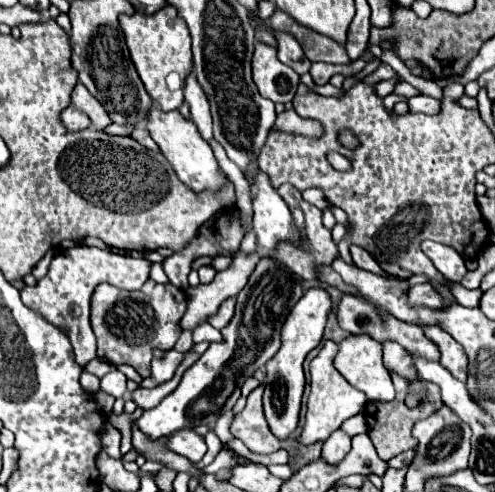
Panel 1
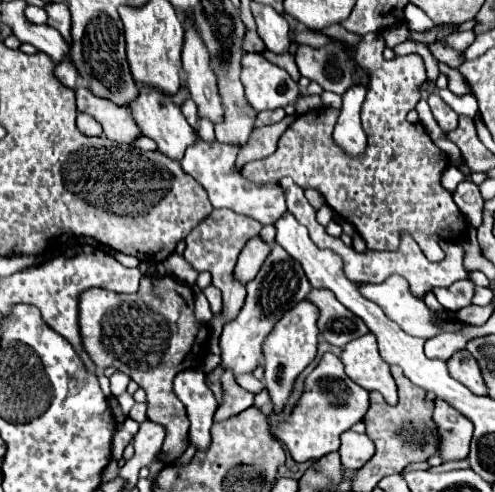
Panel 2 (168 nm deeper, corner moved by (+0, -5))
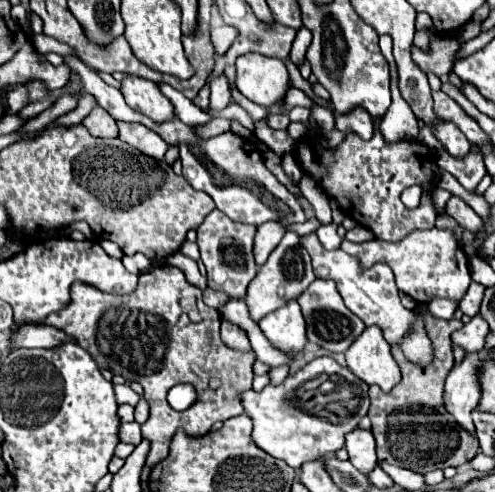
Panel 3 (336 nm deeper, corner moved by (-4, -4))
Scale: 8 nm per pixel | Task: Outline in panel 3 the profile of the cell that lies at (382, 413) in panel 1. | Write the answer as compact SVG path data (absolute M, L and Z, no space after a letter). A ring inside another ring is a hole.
M426 316L426 328L430 340L434 342L434 362L426 368L406 362L406 358L402 358L402 352L398 348L392 348L392 356L398 362L402 372L400 384L390 394L382 392L380 388L370 388L368 392L372 402L368 410L368 418L372 420L372 434L378 446L378 462L398 464L414 472L426 474L436 468L444 470L446 466L466 464L478 452L478 440L466 434L466 430L462 430L454 422L454 418L450 418L442 402L444 380L448 376L450 366L454 364L450 334L454 330L460 330L462 326L464 324L458 318L442 320L442 318ZM396 456L406 456L406 462Z

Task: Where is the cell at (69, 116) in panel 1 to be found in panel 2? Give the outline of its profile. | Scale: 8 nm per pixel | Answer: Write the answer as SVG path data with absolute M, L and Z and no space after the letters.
M78 113L78 129L84 135L96 135L96 137L102 135L102 125L94 117L90 117L88 113Z

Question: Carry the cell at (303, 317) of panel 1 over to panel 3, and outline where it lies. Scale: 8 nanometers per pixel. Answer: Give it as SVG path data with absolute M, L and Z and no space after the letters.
M296 300L290 302L290 306L282 306L282 310L276 310L274 314L262 318L258 326L270 344L284 354L298 354L308 342L306 320Z

